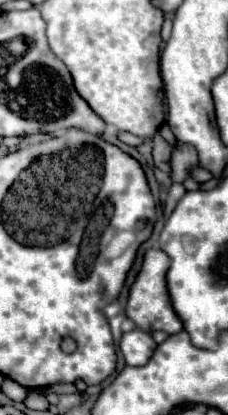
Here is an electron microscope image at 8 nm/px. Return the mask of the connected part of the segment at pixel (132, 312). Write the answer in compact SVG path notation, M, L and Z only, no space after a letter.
M148 249L144 253L142 267L140 267L132 287L130 287L128 303L126 303L126 317L132 319L134 325L140 331L146 331L146 333L164 331L164 333L172 335L172 333L178 333L182 329L182 323L176 317L176 313L172 309L172 303L170 303L170 297L168 297L168 291L166 291L166 271L168 271L168 265L170 265L170 259L168 259L168 255L164 251Z

